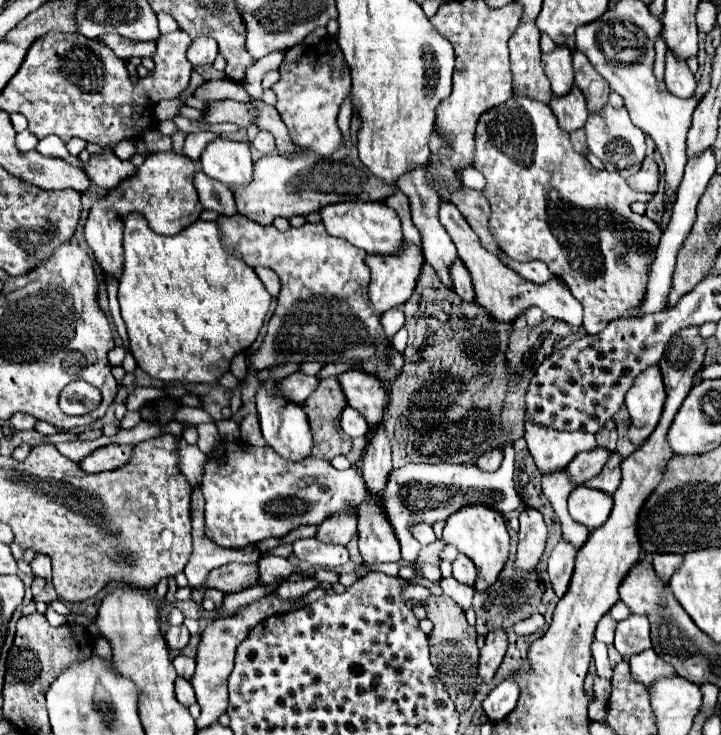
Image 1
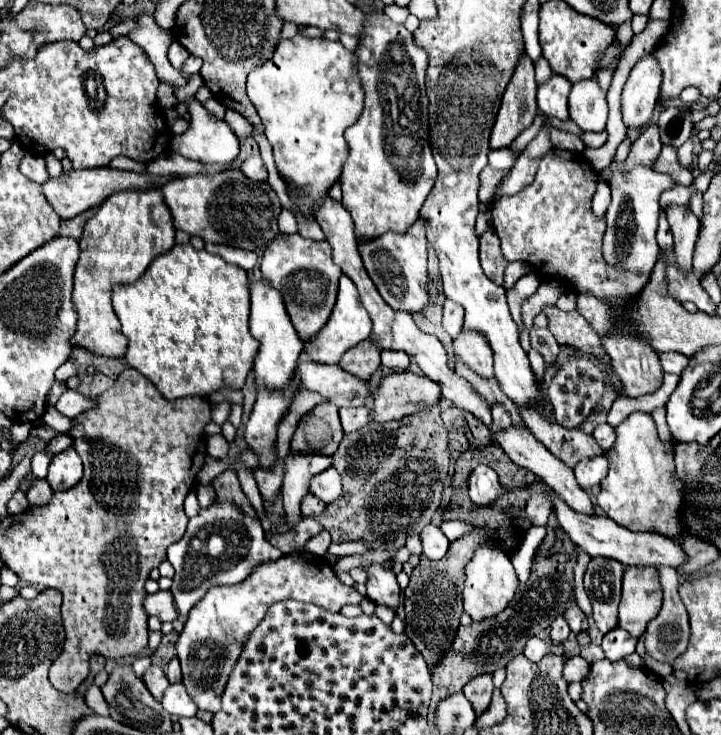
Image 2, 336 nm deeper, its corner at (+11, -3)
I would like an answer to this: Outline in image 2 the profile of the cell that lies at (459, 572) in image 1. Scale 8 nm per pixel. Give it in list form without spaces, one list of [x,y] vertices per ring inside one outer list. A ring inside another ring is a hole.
[[[426,525],[420,533],[420,541],[422,541],[422,549],[424,549],[424,555],[428,559],[442,559],[448,551],[448,545],[450,541],[446,539],[446,535],[436,527],[436,525]]]

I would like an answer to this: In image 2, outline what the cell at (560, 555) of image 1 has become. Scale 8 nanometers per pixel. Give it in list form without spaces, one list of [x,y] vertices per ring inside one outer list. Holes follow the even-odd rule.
[[[558,617],[554,623],[552,623],[552,627],[550,627],[550,641],[552,641],[552,645],[560,645],[560,643],[564,643],[570,634],[570,627],[568,627],[568,623],[562,619],[562,617]]]

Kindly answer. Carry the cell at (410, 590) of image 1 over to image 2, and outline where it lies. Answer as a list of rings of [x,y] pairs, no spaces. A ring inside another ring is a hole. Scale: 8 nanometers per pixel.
[[[308,551],[300,553],[306,553],[306,559],[282,555],[278,561],[260,563],[260,567],[254,567],[252,575],[248,575],[244,583],[210,587],[208,593],[192,607],[176,641],[176,655],[182,663],[182,683],[200,709],[212,713],[220,709],[220,697],[236,659],[240,657],[248,635],[258,627],[272,603],[296,599],[338,613],[344,605],[358,605],[362,601],[362,595],[354,587],[346,587],[338,581],[326,557],[316,557]]]

